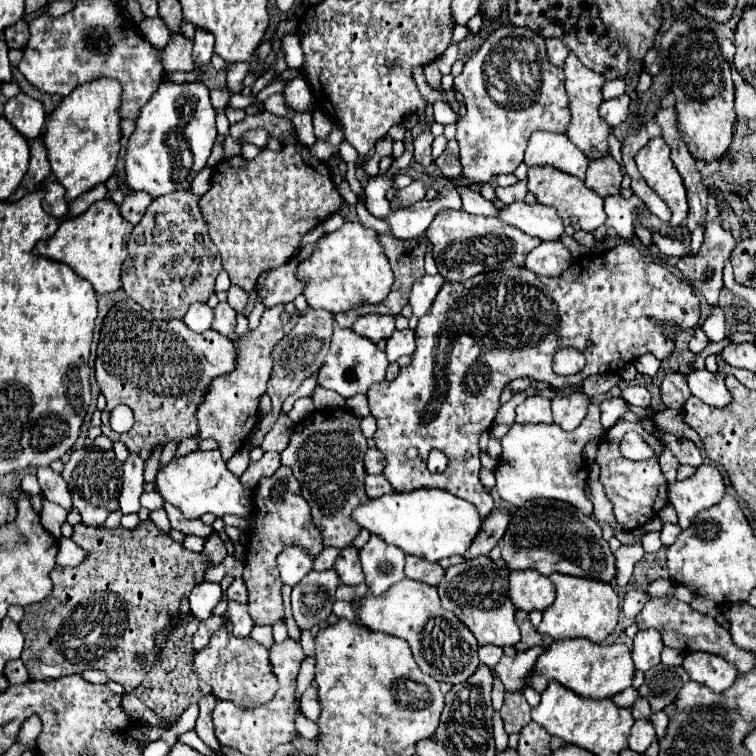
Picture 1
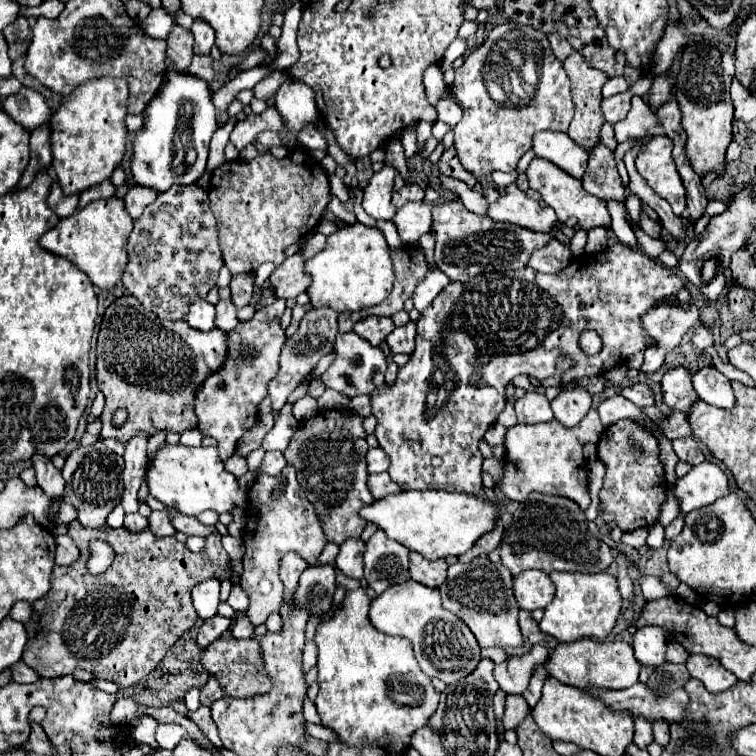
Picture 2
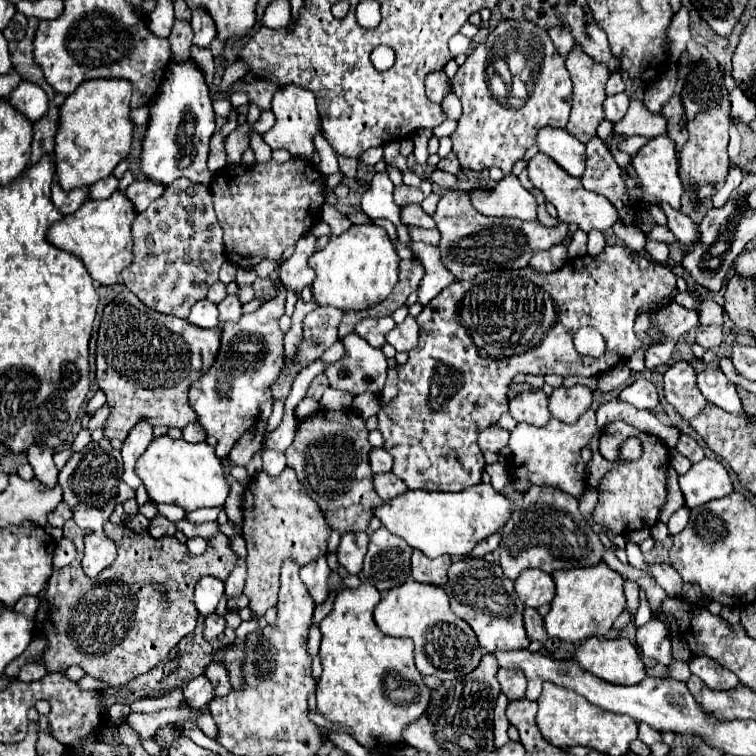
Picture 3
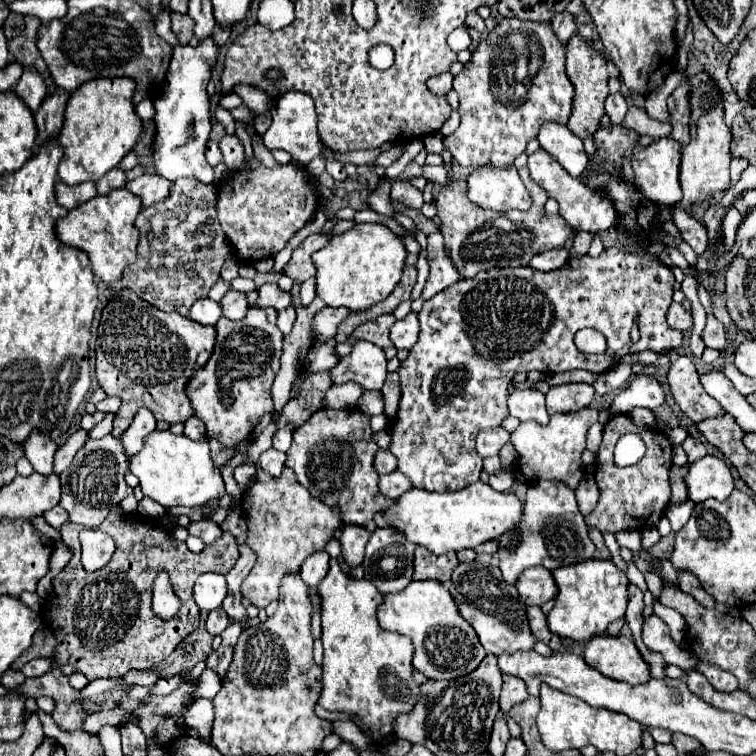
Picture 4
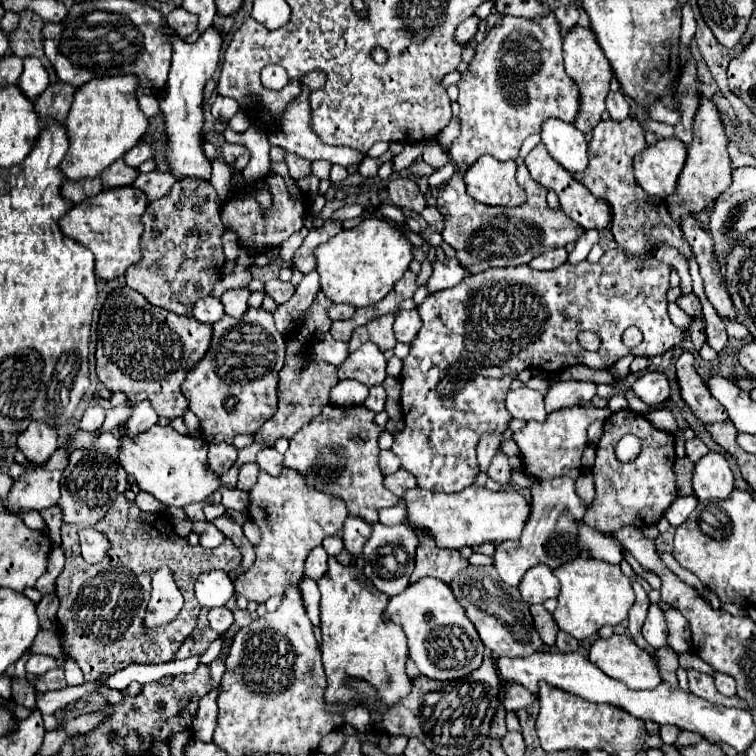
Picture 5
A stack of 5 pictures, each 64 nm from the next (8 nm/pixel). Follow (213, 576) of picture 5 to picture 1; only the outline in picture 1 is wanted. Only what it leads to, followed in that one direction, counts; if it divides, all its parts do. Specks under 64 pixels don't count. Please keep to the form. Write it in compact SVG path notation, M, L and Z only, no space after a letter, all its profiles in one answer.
M202 582L202 584L194 586L194 590L190 594L190 610L192 610L192 614L196 618L208 620L212 616L212 610L218 604L220 598L222 598L220 584L216 584L216 582Z

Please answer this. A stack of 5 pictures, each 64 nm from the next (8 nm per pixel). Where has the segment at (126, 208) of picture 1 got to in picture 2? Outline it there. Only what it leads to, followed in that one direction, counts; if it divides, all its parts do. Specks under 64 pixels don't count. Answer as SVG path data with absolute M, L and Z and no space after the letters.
M134 184L134 186L130 186L128 194L124 196L124 202L126 202L128 214L130 214L134 220L138 220L140 214L144 212L144 208L146 208L148 204L152 204L156 198L158 198L158 194L156 194L152 188Z

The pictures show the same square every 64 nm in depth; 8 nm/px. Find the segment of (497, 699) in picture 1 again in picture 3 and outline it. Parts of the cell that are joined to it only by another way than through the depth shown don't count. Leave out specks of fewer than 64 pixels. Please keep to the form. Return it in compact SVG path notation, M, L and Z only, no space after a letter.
M504 694L498 696L498 702L496 702L496 710L494 710L494 744L496 744L496 750L502 748L510 738L508 738L508 718L506 718L506 706L508 706L508 700Z

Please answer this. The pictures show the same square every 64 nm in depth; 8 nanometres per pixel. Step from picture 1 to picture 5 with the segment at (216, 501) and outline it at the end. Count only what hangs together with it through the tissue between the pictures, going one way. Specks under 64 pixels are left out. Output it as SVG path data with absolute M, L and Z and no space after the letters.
M120 424L118 440L118 460L124 470L136 478L142 490L150 492L166 506L184 508L194 502L204 502L220 486L218 476L208 468L208 444L204 444L200 436L182 436L172 426L162 428L160 424L154 424L150 430L130 438L126 424Z

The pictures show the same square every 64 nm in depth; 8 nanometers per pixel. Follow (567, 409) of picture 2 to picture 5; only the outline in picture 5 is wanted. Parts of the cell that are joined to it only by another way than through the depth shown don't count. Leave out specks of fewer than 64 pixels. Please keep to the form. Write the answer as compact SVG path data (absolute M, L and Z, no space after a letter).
M566 380L556 382L546 394L546 412L554 412L560 408L588 404L596 396L596 382L582 382L582 380Z

